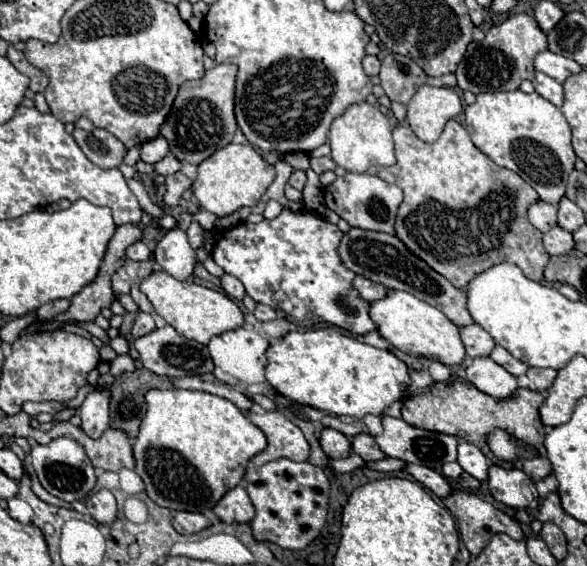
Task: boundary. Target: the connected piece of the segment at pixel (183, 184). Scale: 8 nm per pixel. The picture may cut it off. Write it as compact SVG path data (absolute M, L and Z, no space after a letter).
M176 172L172 176L166 176L166 194L164 194L164 204L166 206L176 206L182 198L182 192L192 186L192 180L186 178L182 172Z

